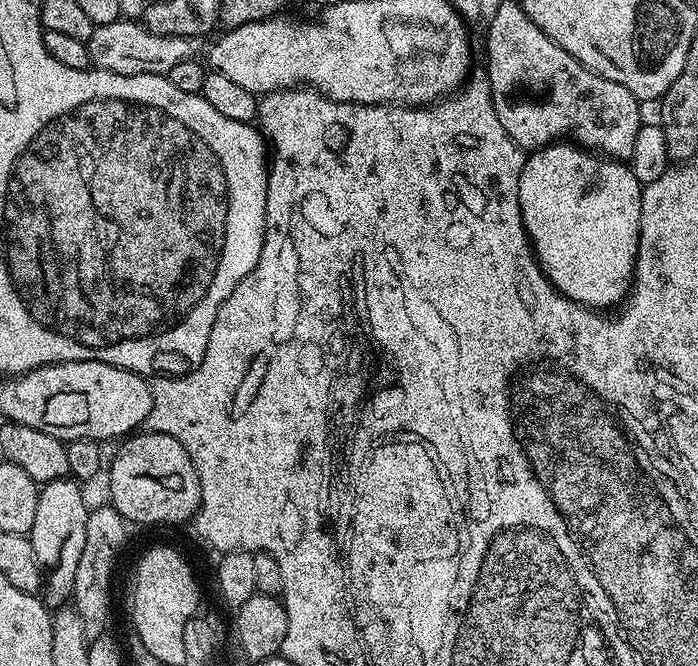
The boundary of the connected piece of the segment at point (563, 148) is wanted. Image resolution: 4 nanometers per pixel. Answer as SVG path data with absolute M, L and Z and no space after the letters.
M572 142L550 144L529 156L532 157L523 161L518 182L520 223L528 231L531 251L536 253L536 260L546 278L575 304L593 310L615 309L627 297L634 283L642 185L638 178L634 178L627 163L605 158Z

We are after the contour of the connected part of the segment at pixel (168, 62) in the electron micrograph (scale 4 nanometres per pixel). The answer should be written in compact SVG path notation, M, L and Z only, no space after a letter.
M123 18L109 24L95 25L86 43L88 59L93 69L123 76L134 74L162 76L169 72L177 62L191 60L197 55L197 41L193 37L159 36L145 28L143 23Z

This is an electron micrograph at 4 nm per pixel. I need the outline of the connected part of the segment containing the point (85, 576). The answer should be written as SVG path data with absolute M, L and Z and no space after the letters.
M111 506L93 507L86 518L86 543L82 545L82 559L78 561L78 570L74 574L72 600L89 638L99 636L107 629L104 627L108 624L108 611L112 608L112 571L116 568L116 559L124 544L124 528L124 517Z

